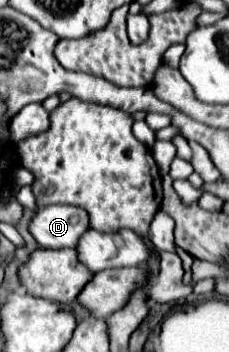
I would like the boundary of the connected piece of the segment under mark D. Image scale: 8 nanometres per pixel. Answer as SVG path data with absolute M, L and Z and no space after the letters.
M51 204L41 208L41 212L37 212L29 224L29 230L33 234L33 238L43 244L45 248L75 248L79 238L83 236L83 232L89 230L89 216L83 208L79 206L69 206L69 204Z

